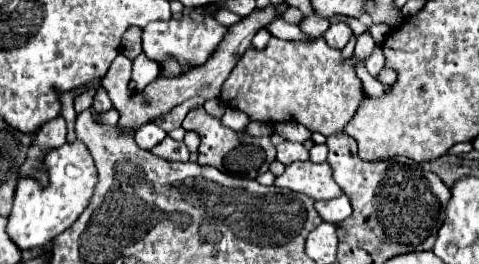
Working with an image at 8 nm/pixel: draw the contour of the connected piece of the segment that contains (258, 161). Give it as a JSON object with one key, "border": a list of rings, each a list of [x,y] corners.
{"border":[[[203,107],[187,113],[187,117],[183,121],[183,129],[195,131],[201,139],[197,163],[217,167],[219,171],[227,171],[227,175],[235,175],[241,179],[255,179],[257,175],[265,173],[269,169],[269,165],[275,161],[275,145],[271,143],[271,135],[253,137],[253,135],[237,133],[229,127],[223,127],[221,119],[207,115]]]}

